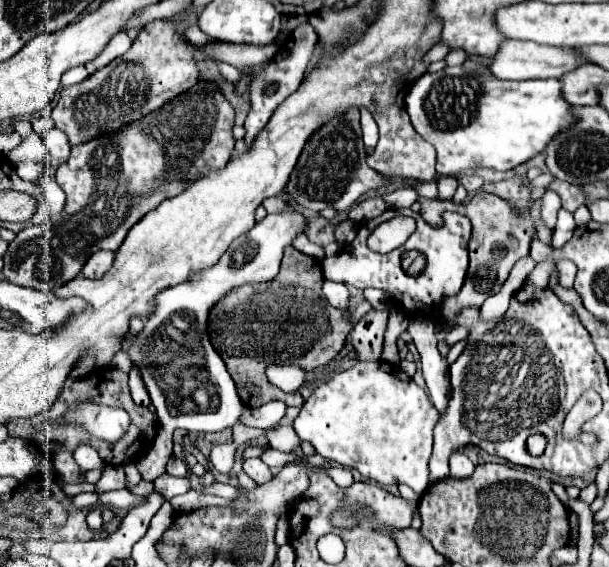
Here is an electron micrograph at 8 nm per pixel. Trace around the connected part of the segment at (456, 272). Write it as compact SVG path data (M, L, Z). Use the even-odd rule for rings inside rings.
M389 208L379 218L363 222L359 226L357 238L351 242L351 246L347 246L345 250L337 252L333 258L325 258L321 268L323 268L323 274L325 274L327 280L345 282L345 284L351 284L351 286L355 286L359 290L365 290L365 288L381 288L381 290L385 290L395 300L395 306L407 310L409 316L416 316L416 314L428 316L433 314L437 318L437 312L439 312L443 300L447 296L453 296L453 292L457 292L463 286L467 264L469 264L469 256L467 256L469 236L471 236L471 222L469 222L467 216L445 212L445 224L441 228L433 228L421 218L419 212L413 212L411 208L403 208L403 210ZM391 212L393 214L413 216L417 220L417 230L409 236L405 246L393 250L391 254L381 256L381 254L375 254L375 252L367 250L365 240L367 240L367 236L371 234L371 230L375 226L379 226L381 222L391 218ZM405 250L419 250L419 252L425 254L427 266L425 266L425 270L421 274L409 276L409 274L403 272L399 260L401 260L401 254Z

